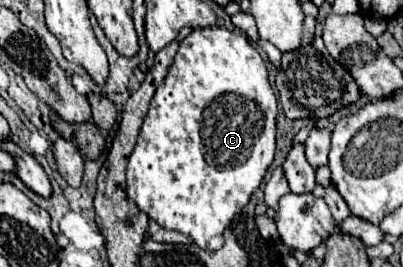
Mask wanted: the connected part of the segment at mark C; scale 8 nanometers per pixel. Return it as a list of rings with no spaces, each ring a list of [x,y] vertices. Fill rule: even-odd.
[[[223,27],[195,29],[189,37],[185,37],[181,41],[179,51],[175,55],[175,61],[169,69],[169,75],[163,79],[163,83],[155,91],[155,97],[153,97],[149,113],[143,121],[135,151],[129,157],[129,165],[127,165],[127,195],[129,195],[129,199],[133,199],[137,203],[137,207],[143,213],[147,213],[151,219],[155,219],[161,227],[189,235],[193,239],[193,243],[197,243],[201,249],[205,249],[205,251],[221,249],[223,241],[225,241],[223,231],[233,221],[233,217],[239,215],[241,209],[249,203],[249,197],[261,185],[261,181],[267,173],[267,167],[273,163],[273,155],[275,155],[275,117],[277,117],[277,99],[275,99],[275,93],[273,93],[269,77],[267,77],[265,61],[261,59],[257,49],[247,41],[247,37],[239,31],[229,31],[229,29],[223,29]]]

